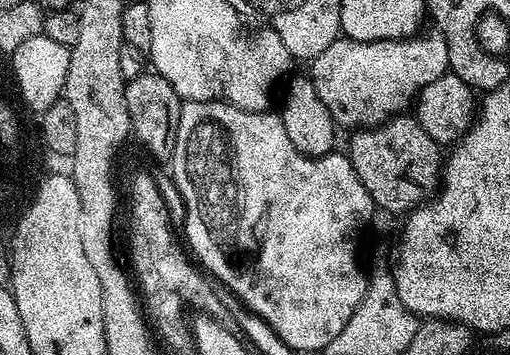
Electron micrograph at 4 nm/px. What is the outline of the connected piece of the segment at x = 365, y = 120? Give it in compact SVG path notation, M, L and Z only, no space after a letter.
M423 32L417 39L400 41L353 41L351 37L342 35L331 45L324 47L320 55L313 57L309 62L308 76L316 87L316 95L320 95L320 103L328 107L335 126L342 128L343 125L346 131L357 131L383 124L389 121L392 115L405 114L409 110L406 108L409 105L411 108L420 90L428 87L428 83L434 82L435 79L443 77L450 68L448 43L442 33L429 32Z

